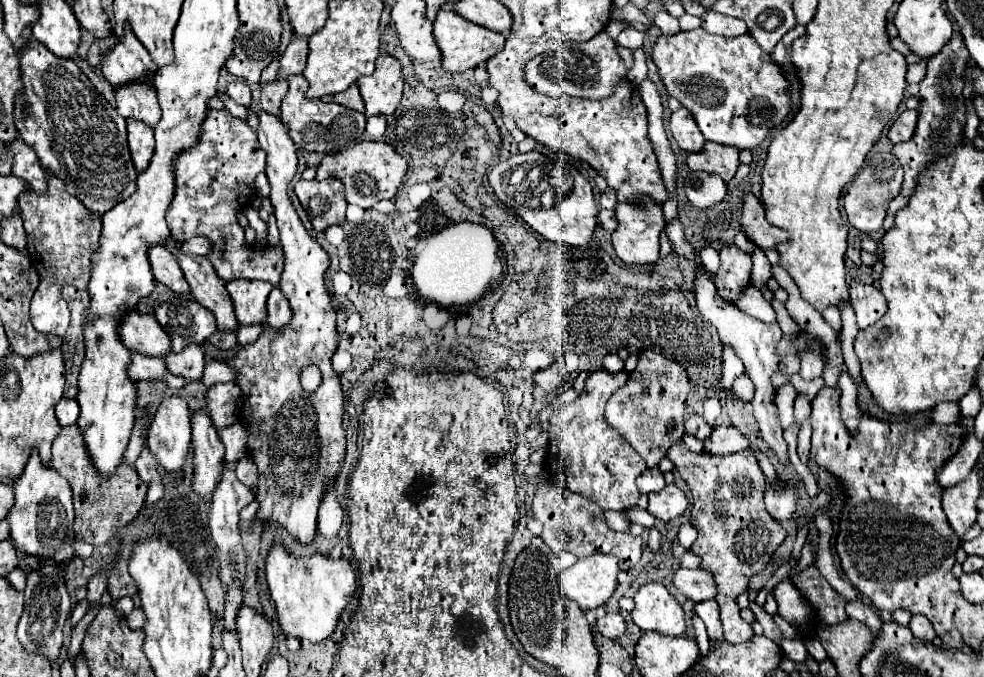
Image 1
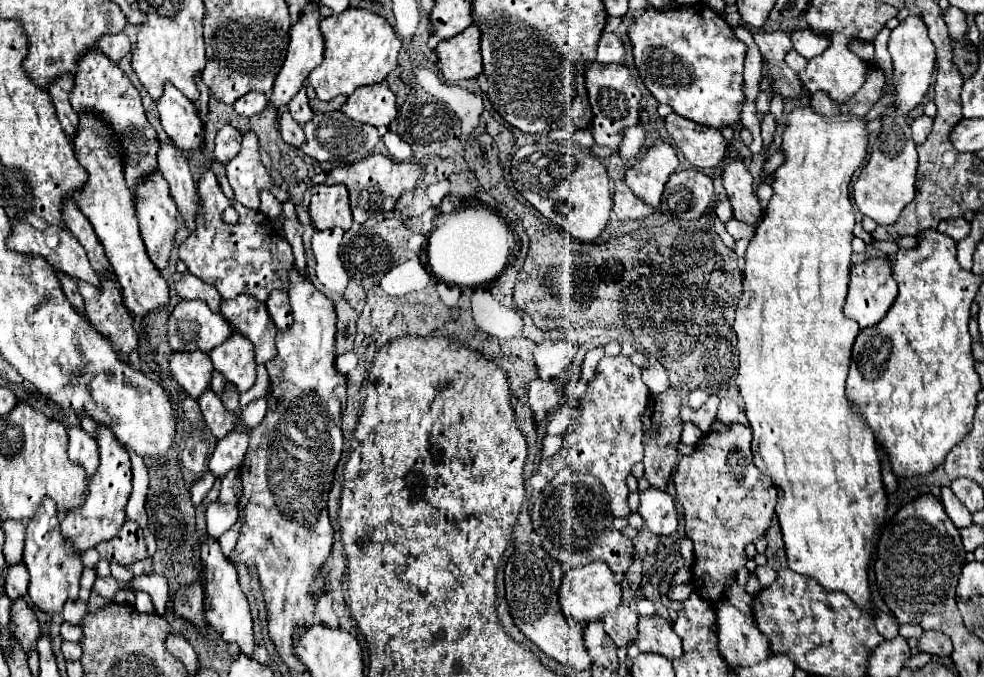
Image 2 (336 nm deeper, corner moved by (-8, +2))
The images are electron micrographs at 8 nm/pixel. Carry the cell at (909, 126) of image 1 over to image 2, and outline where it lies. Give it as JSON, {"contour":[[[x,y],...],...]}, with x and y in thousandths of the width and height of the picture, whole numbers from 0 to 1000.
{"contour":[[[935,170],[935,173],[929,173],[927,176],[927,205],[931,208],[931,214],[939,211],[939,205],[943,202],[943,196],[947,194],[947,176],[943,170]]]}

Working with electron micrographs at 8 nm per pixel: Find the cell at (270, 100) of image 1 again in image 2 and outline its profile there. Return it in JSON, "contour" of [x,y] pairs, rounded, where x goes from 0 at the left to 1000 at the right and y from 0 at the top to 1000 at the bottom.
{"contour":[[[287,164],[283,173],[283,185],[285,185],[285,196],[289,202],[291,211],[305,217],[305,211],[309,211],[309,194],[307,188],[297,176],[297,170],[293,164]]]}

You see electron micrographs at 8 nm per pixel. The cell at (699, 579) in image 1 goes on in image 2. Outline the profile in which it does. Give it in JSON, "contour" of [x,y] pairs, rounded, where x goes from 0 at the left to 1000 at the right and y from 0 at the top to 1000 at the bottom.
{"contour":[[[699,861],[683,864],[683,867],[679,870],[679,885],[683,885],[683,888],[695,888],[695,885],[701,882],[701,876],[703,876],[703,867],[701,867]]]}

